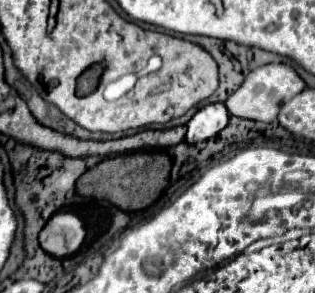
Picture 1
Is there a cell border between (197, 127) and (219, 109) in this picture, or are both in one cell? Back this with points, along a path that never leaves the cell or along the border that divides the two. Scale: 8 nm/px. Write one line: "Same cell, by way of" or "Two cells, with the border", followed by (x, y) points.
Same cell, by way of (207, 120)

